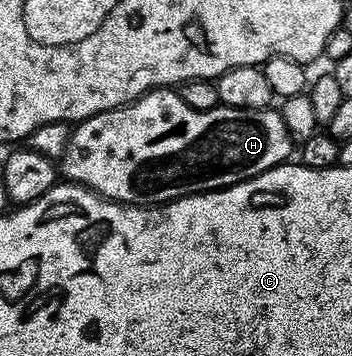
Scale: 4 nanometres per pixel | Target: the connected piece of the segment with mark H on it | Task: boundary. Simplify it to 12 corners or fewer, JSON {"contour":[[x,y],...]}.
{"contour":[[176,90],[80,120],[59,171],[148,207],[286,162],[272,106]]}

